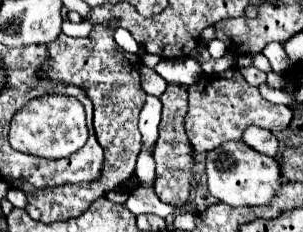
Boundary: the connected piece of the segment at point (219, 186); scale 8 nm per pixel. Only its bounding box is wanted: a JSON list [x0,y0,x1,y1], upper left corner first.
[207,141,281,207]

